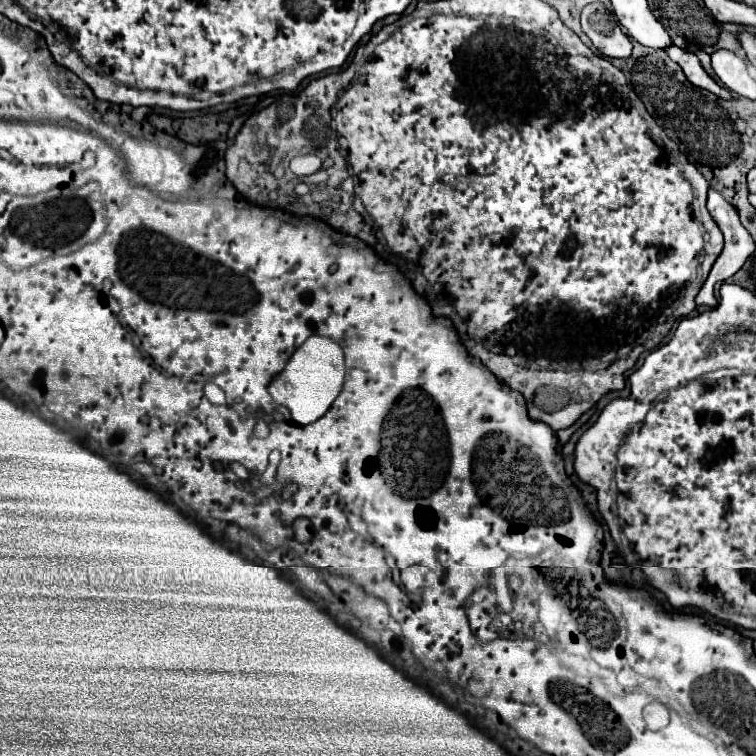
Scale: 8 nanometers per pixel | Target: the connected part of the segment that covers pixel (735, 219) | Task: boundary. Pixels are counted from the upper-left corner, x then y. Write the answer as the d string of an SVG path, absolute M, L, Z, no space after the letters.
M709 188L709 198L707 198L707 210L709 210L709 214L713 216L713 220L717 222L717 226L721 228L721 232L723 232L723 236L725 236L725 246L723 246L723 252L719 254L719 258L715 260L715 264L713 264L713 268L711 268L711 274L709 274L709 278L705 280L705 284L703 284L703 288L701 288L701 292L697 294L697 298L695 298L695 302L697 302L697 306L709 306L709 308L715 308L717 306L717 298L715 298L715 284L719 284L719 282L725 282L727 278L731 278L743 264L745 264L745 260L753 254L753 250L755 250L755 242L753 242L753 238L751 238L751 234L743 228L743 224L739 222L739 216L737 216L737 210L715 190L715 188Z

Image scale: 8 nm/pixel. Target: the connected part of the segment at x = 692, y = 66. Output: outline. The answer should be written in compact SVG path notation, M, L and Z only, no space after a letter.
M669 46L669 48L665 48L665 52L669 54L671 60L675 60L675 62L683 68L687 80L689 80L693 86L703 88L703 90L709 90L709 92L717 94L719 98L731 100L731 92L729 92L727 88L723 88L721 84L717 84L717 82L703 70L699 58L697 58L693 52L687 52L687 50L677 48L677 46Z

